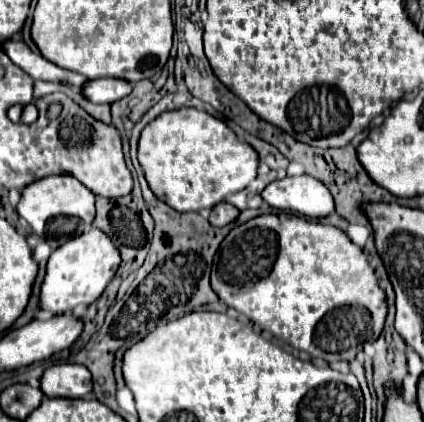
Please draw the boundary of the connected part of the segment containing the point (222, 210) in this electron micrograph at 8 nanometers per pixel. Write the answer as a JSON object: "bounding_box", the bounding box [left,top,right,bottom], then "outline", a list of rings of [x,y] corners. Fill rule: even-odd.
{"bounding_box":[208,202,238,226],"outline":[[[228,202],[216,204],[216,206],[212,208],[210,216],[208,216],[208,220],[210,220],[212,226],[226,226],[226,224],[234,222],[236,218],[238,218],[238,208],[234,208],[234,206],[228,204]]]}

